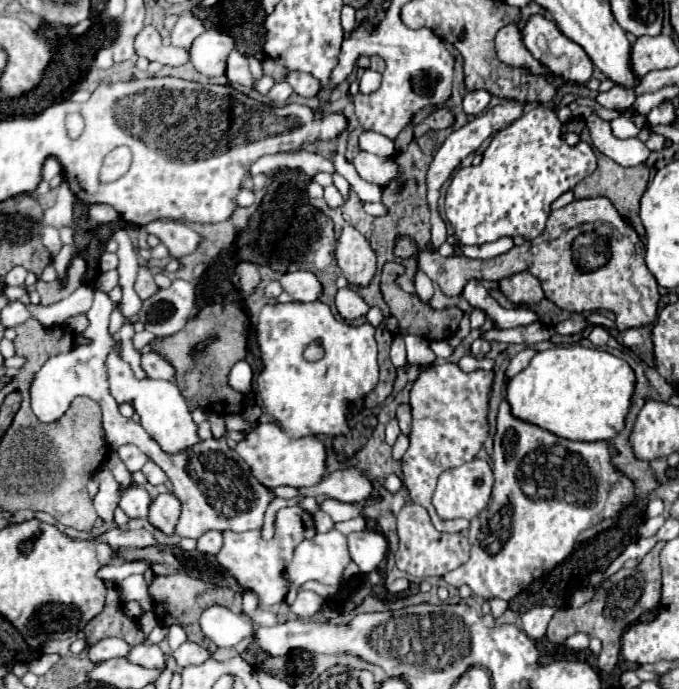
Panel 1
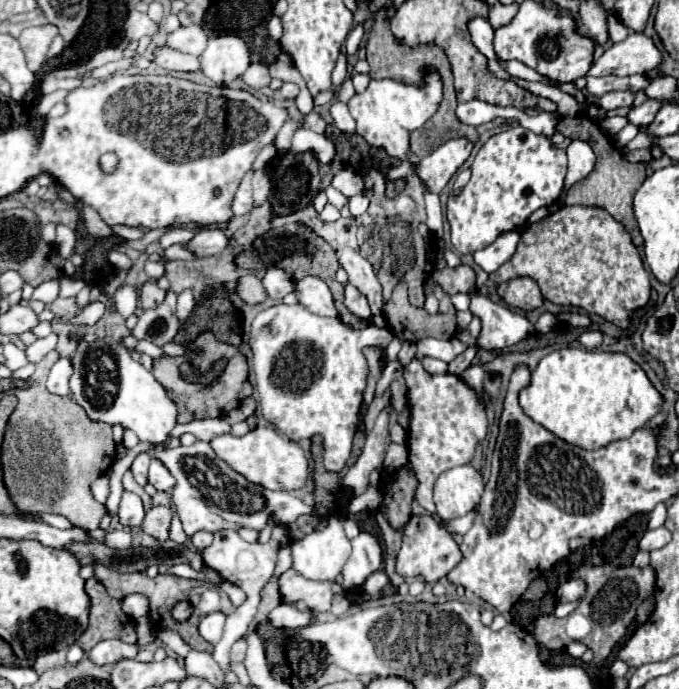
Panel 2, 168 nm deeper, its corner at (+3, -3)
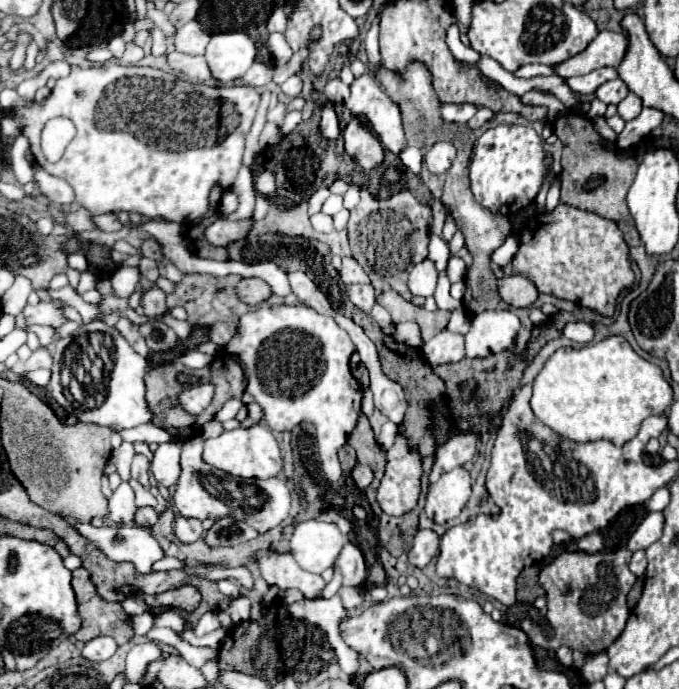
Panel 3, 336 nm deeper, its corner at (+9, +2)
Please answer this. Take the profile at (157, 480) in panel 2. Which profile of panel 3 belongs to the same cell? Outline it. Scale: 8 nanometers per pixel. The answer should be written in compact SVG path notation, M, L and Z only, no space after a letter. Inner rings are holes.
M169 441L169 443L159 445L159 449L153 453L151 473L155 481L161 483L163 487L173 487L179 479L179 473L181 473L179 451L181 451L181 443Z

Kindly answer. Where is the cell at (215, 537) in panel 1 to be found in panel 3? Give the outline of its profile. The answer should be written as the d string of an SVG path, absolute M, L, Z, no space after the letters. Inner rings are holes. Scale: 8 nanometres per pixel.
M175 519L175 535L181 543L193 543L203 535L203 527L199 519Z

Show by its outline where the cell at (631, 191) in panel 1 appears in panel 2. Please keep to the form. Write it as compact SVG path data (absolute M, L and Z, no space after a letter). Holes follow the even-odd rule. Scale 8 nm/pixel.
M579 114L579 116L573 116L573 118L561 118L559 124L557 124L557 130L563 136L567 136L567 132L569 132L573 138L579 138L579 140L589 142L589 146L593 148L593 152L597 156L597 164L595 164L593 172L587 178L579 180L577 184L573 184L569 188L565 204L569 204L569 206L571 204L579 204L579 206L605 208L617 222L621 222L625 226L625 230L633 238L633 244L635 246L641 246L643 244L643 238L641 238L641 232L639 232L639 226L637 226L637 218L633 214L633 194L643 184L643 178L647 176L645 174L645 164L643 162L629 162L623 156L623 152L609 142L609 138L599 130L599 126L595 122L591 122L589 118L585 118L585 116L587 114ZM571 120L575 120L575 124Z

